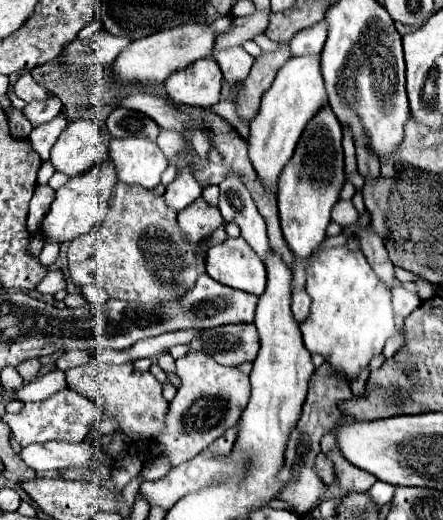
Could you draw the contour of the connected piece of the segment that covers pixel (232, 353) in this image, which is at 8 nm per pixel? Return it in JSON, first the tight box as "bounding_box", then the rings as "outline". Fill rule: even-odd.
{"bounding_box":[191,324,259,366],"outline":[[[233,324],[203,330],[191,342],[193,350],[205,350],[223,366],[239,366],[253,362],[259,352],[259,340],[255,324]]]}

